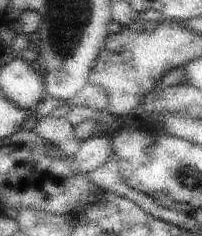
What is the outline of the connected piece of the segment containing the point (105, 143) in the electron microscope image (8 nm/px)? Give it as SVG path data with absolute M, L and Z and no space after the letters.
M98 134L81 141L79 150L73 156L73 162L79 166L81 171L89 173L107 164L113 159L112 155L112 140L105 134Z

